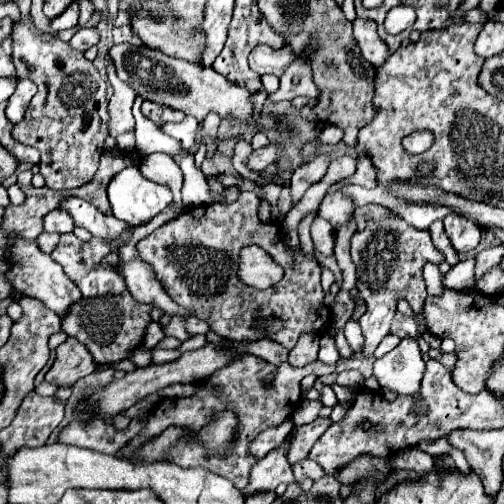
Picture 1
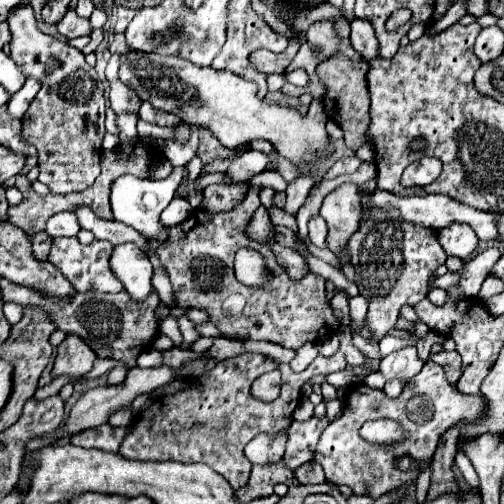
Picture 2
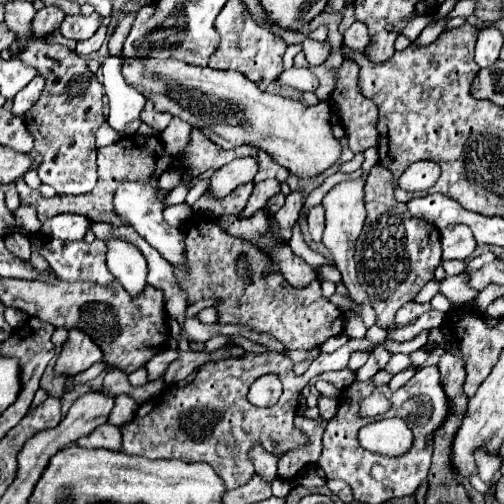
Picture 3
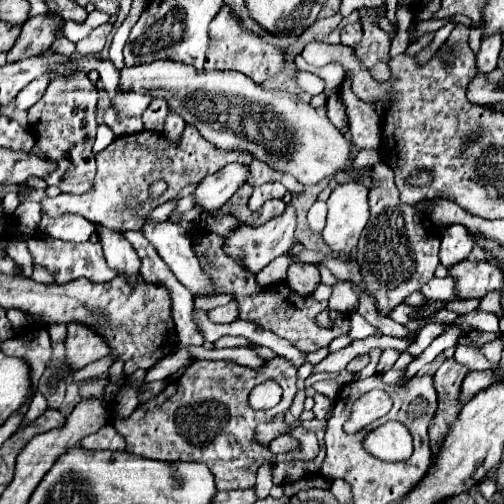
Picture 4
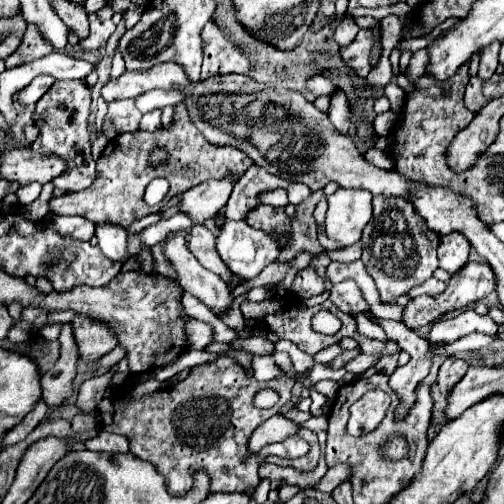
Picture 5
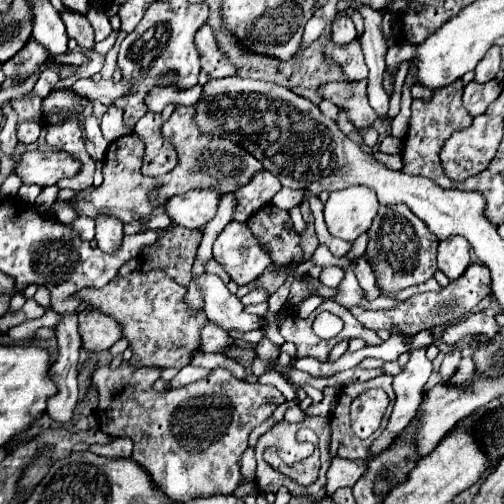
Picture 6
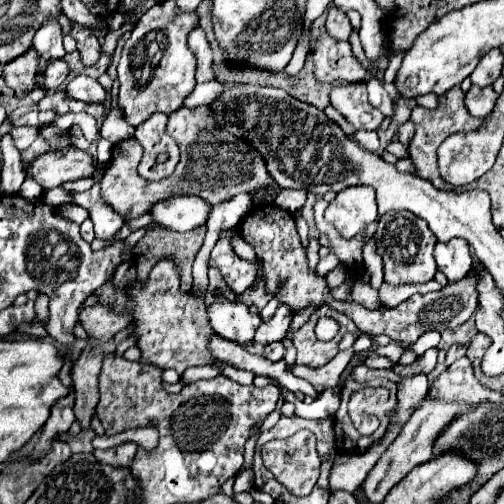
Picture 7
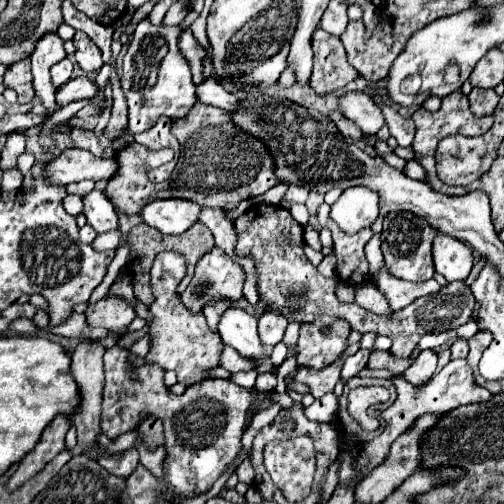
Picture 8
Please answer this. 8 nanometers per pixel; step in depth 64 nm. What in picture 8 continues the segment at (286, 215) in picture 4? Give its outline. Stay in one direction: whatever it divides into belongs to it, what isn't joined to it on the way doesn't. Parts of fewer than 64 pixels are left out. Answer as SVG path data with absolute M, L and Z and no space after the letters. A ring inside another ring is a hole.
M214 246L196 266L196 274L192 278L192 282L188 284L188 288L182 292L182 302L190 308L190 310L202 310L204 304L212 298L230 298L230 300L238 300L242 296L242 290L244 290L244 282L246 282L246 274L244 274L244 268L238 266L234 260L228 258L228 254Z

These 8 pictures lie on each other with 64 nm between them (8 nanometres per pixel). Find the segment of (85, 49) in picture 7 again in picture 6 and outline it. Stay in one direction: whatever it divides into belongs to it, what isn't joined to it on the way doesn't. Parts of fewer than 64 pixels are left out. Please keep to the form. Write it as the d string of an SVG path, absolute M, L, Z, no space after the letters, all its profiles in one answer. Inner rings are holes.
M64 8L60 12L64 24L66 24L66 32L70 38L74 38L78 42L78 46L82 48L92 48L94 46L94 30L90 26L90 22L86 20L84 14L74 12L70 8Z

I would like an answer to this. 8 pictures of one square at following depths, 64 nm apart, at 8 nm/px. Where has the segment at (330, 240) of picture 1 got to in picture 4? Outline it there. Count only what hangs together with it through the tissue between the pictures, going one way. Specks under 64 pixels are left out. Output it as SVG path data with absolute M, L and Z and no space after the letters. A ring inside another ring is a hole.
M314 202L314 206L310 208L308 212L308 224L310 224L310 230L320 234L324 230L324 224L326 224L327 205L326 202Z

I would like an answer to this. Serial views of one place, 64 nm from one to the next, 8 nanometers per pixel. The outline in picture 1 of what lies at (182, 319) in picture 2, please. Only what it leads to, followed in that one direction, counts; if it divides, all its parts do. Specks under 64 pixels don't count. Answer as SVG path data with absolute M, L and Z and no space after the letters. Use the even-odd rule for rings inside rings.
M172 316L170 322L168 322L166 326L162 326L162 332L164 332L164 336L174 336L174 338L178 338L178 340L188 338L188 334L186 334L186 330L184 330L184 322L182 322L180 316Z

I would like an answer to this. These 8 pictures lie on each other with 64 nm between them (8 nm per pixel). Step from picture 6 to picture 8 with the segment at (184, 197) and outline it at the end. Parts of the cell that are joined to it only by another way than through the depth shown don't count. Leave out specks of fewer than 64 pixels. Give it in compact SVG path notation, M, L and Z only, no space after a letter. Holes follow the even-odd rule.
M156 200L152 204L146 204L146 208L140 212L144 222L152 228L158 228L164 234L182 234L192 224L198 222L198 216L202 212L200 204L194 204L192 200Z

